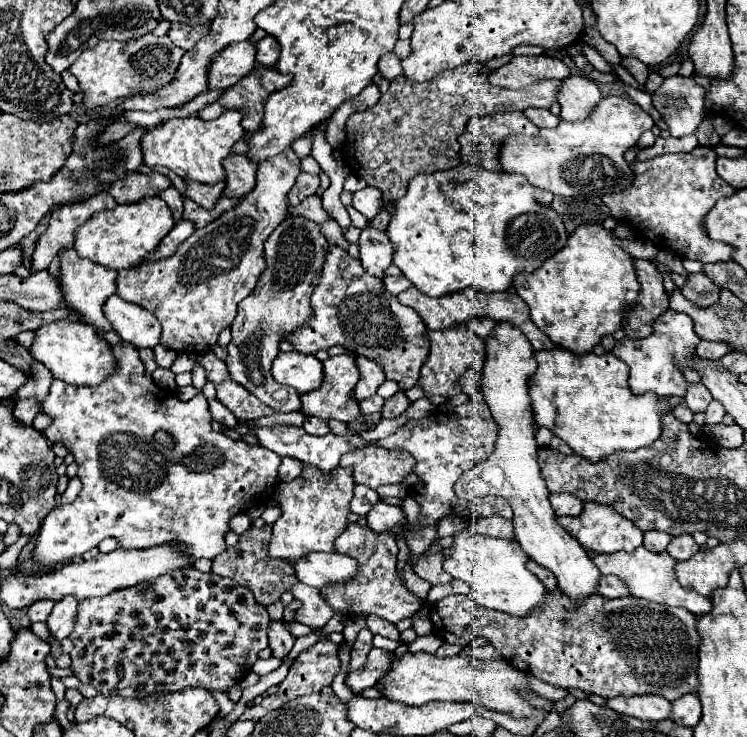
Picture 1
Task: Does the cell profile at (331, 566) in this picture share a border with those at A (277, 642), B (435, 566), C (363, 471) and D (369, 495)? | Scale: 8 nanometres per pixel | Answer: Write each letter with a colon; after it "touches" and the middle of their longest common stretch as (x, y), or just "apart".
A: apart
B: apart
C: apart
D: apart

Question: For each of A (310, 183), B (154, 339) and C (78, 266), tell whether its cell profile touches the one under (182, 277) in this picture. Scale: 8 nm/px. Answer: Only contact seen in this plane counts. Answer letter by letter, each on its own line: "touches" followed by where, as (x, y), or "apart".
A: touches (291, 188)
B: touches (146, 310)
C: touches (115, 283)

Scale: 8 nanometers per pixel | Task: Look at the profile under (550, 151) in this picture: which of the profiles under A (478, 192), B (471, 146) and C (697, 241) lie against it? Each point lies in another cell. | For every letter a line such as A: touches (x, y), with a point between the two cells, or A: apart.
A: touches (528, 181)
B: touches (509, 134)
C: touches (627, 186)

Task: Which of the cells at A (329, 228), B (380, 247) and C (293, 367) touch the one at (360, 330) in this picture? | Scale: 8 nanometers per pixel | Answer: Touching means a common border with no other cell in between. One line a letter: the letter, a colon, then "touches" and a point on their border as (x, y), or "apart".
A: touches (338, 246)
B: touches (368, 272)
C: touches (304, 353)

